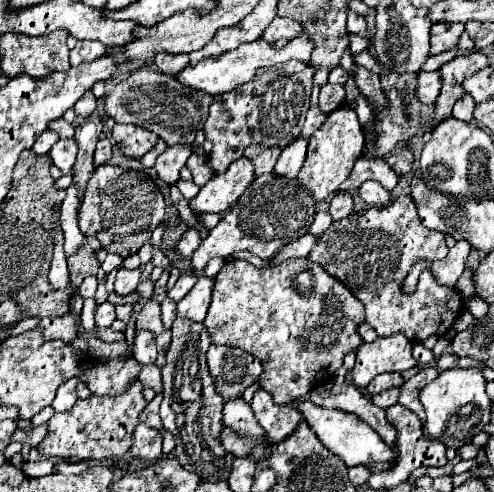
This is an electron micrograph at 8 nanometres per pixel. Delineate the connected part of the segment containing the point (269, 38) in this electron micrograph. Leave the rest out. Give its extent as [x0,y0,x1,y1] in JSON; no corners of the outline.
[263,16,303,44]

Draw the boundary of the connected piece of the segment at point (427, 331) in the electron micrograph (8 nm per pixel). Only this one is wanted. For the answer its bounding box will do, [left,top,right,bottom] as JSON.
[309,194,463,342]

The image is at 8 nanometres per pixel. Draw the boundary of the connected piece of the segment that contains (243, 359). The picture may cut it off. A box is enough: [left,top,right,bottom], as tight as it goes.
[207,346,263,400]

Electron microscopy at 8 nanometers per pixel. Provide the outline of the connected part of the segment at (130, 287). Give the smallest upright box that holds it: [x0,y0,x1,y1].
[115,268,141,294]

